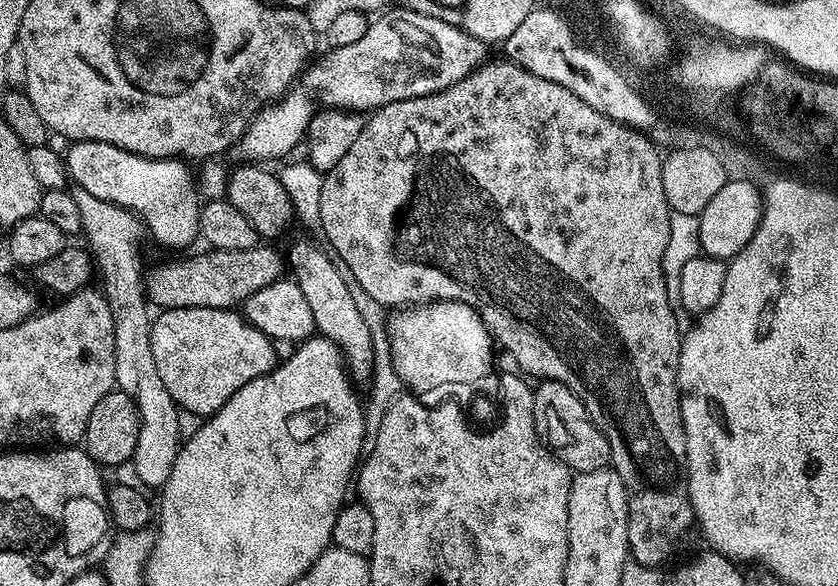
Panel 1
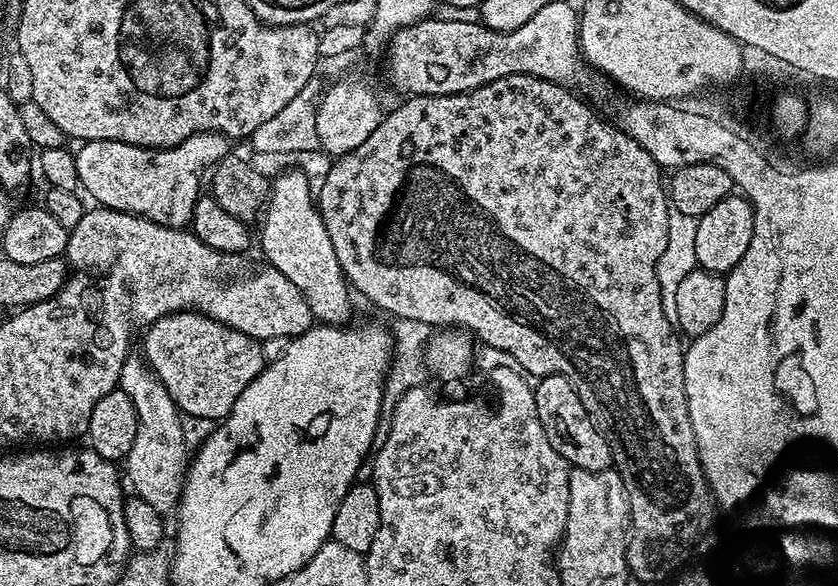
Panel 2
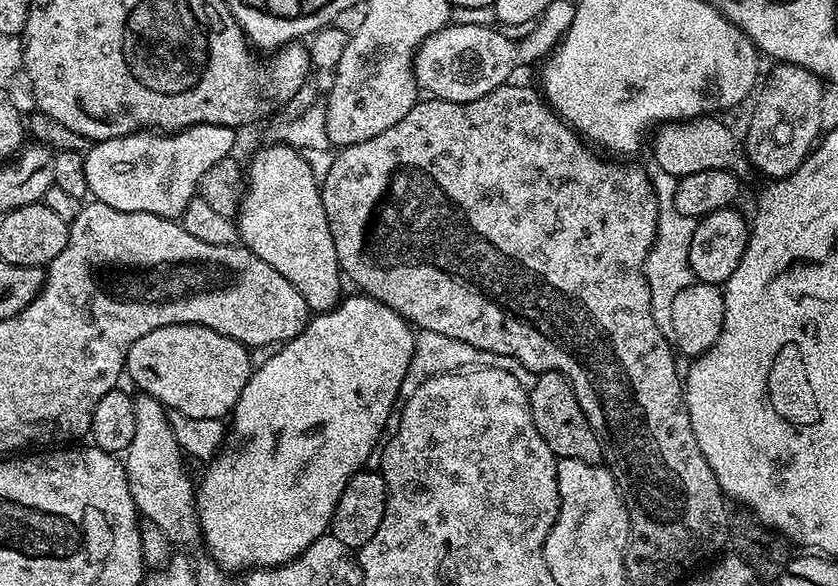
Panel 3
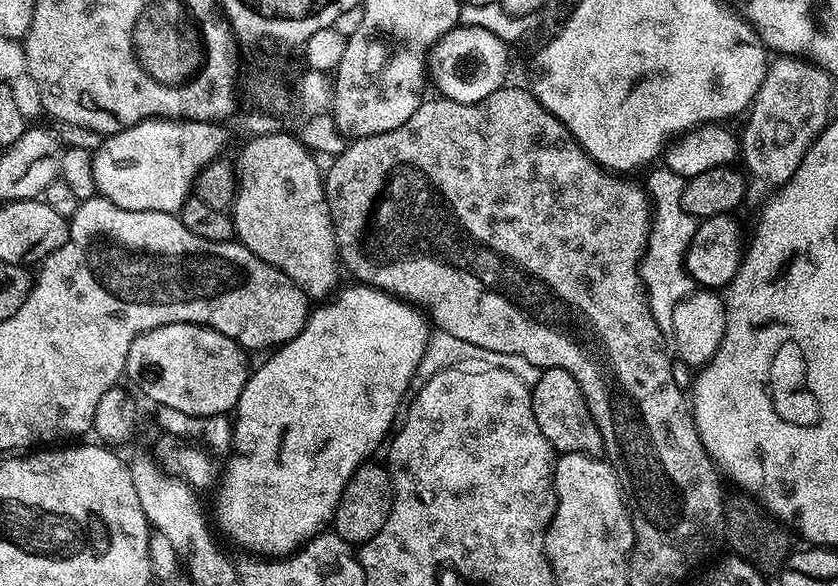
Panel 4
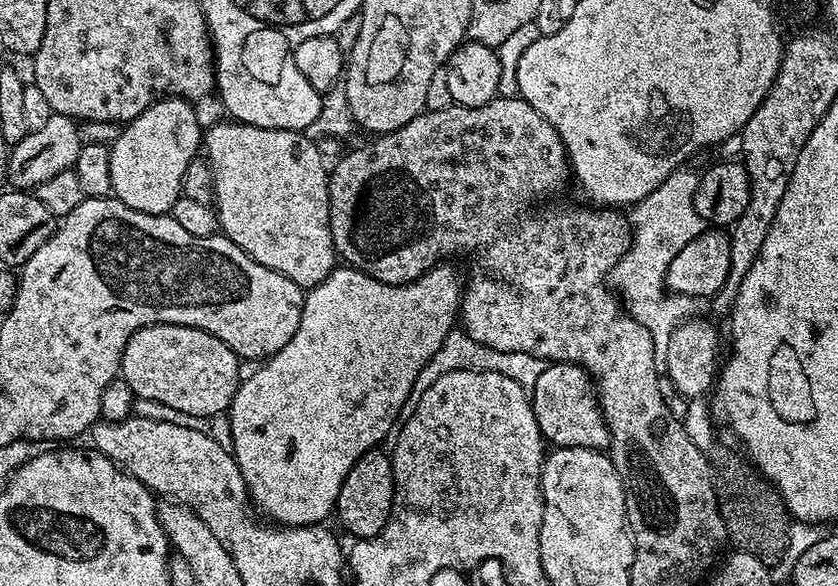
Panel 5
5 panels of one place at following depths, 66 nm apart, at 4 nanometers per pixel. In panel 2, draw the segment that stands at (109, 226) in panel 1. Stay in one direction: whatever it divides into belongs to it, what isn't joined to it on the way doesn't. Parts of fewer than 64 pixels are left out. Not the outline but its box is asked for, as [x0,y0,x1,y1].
[118,354,190,514]

